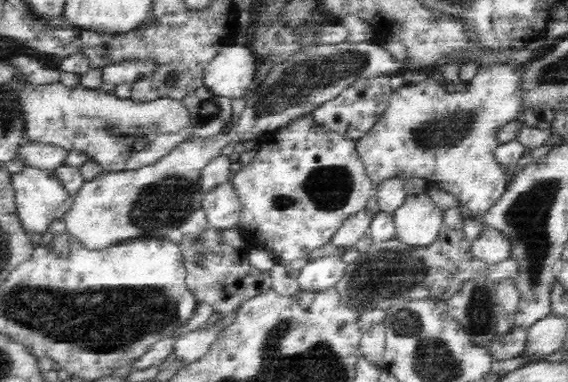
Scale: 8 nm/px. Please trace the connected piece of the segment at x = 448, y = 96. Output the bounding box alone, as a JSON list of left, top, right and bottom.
[354,60,529,219]

